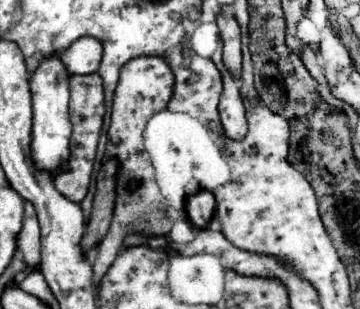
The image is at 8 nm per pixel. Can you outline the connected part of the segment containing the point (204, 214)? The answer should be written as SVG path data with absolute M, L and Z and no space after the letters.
M198 191L186 199L186 217L196 227L206 227L214 213L214 195L210 191Z

